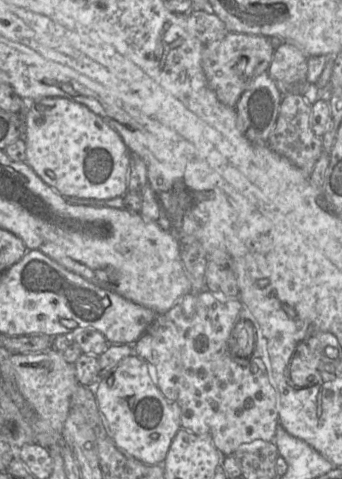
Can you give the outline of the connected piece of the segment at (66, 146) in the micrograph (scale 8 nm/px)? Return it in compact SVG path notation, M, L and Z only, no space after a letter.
M65 97L41 98L29 103L22 139L26 144L25 162L54 191L65 198L108 200L128 191L131 152L119 133L84 104Z

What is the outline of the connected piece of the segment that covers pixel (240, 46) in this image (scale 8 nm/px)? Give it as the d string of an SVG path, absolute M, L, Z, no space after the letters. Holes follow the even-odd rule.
M237 32L227 33L224 38L207 44L203 48L201 64L208 85L223 104L235 108L240 96L253 79L268 71L274 51L268 37ZM241 58L247 59L244 73L237 70L237 63Z

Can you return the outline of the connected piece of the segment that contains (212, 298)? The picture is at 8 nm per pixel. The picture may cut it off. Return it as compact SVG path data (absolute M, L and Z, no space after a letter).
M202 290L196 297L192 316L185 316L181 301L169 311L157 315L154 322L134 343L133 354L145 360L152 368L152 379L163 396L180 407L181 428L202 438L209 439L224 455L232 455L240 445L256 440L274 440L278 418L278 398L268 373L265 338L258 327L257 344L250 356L233 355L229 339L244 305L239 298L224 298Z

